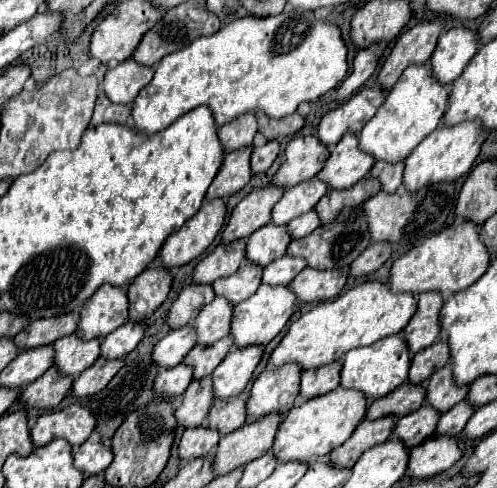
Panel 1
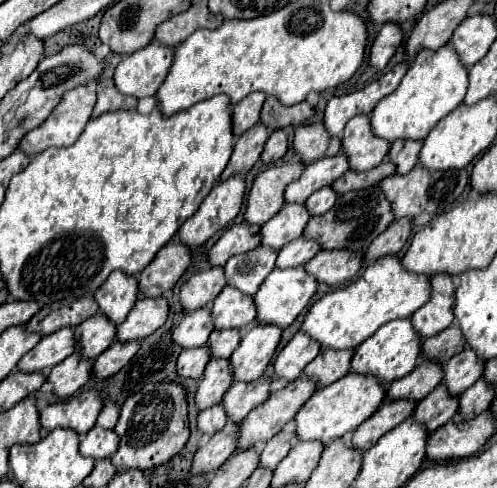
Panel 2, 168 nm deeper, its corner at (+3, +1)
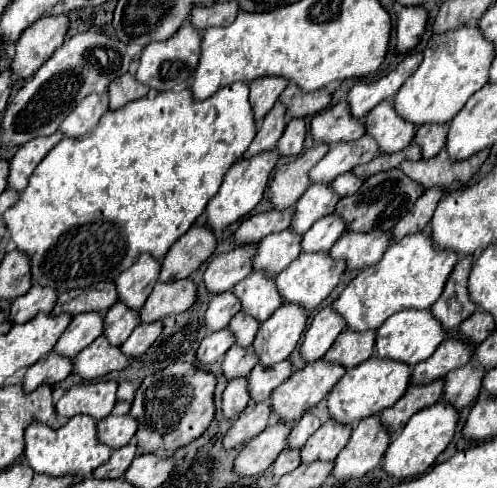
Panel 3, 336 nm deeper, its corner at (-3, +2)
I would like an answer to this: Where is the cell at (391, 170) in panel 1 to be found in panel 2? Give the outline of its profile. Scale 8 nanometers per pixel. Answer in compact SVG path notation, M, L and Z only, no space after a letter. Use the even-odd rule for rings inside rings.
M396 141L392 143L388 151L388 159L396 163L396 173L404 175L408 173L418 159L418 151L422 147L422 141Z

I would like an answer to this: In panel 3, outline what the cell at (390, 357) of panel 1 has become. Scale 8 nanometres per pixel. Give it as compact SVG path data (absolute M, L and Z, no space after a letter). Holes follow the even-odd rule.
M404 310L404 312L390 316L384 322L384 326L380 326L378 338L376 338L376 356L392 358L392 360L404 362L408 366L416 366L434 354L434 350L444 340L444 334L446 332L444 332L442 324L428 310Z

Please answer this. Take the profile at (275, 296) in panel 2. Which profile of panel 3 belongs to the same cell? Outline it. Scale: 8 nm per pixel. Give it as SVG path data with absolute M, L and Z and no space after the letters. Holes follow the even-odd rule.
M318 252L318 254L300 254L286 270L282 270L276 276L276 286L280 290L280 296L284 302L296 302L304 306L306 310L314 310L340 282L340 276L344 274L346 264L340 260L330 258L330 252Z

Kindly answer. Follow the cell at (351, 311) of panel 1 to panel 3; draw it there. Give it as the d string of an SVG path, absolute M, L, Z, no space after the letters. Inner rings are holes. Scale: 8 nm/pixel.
M416 232L408 238L392 242L378 264L360 270L344 288L340 298L332 304L332 308L344 316L348 328L352 330L378 330L386 318L396 312L408 308L430 308L440 298L456 262L458 252L438 250L428 234Z

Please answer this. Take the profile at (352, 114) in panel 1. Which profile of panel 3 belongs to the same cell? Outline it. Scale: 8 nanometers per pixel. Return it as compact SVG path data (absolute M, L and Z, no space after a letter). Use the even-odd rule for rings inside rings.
M412 52L396 66L396 70L392 70L384 78L370 84L354 84L346 96L352 114L356 118L364 118L376 104L392 98L396 90L404 84L404 80L416 72L420 62L422 62L422 52Z

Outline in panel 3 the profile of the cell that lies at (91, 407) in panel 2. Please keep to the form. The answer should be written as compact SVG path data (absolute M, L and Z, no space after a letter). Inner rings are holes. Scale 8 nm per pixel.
M114 380L74 384L56 402L56 412L60 418L72 418L78 414L90 414L96 420L106 418L116 404L116 390L118 382Z

